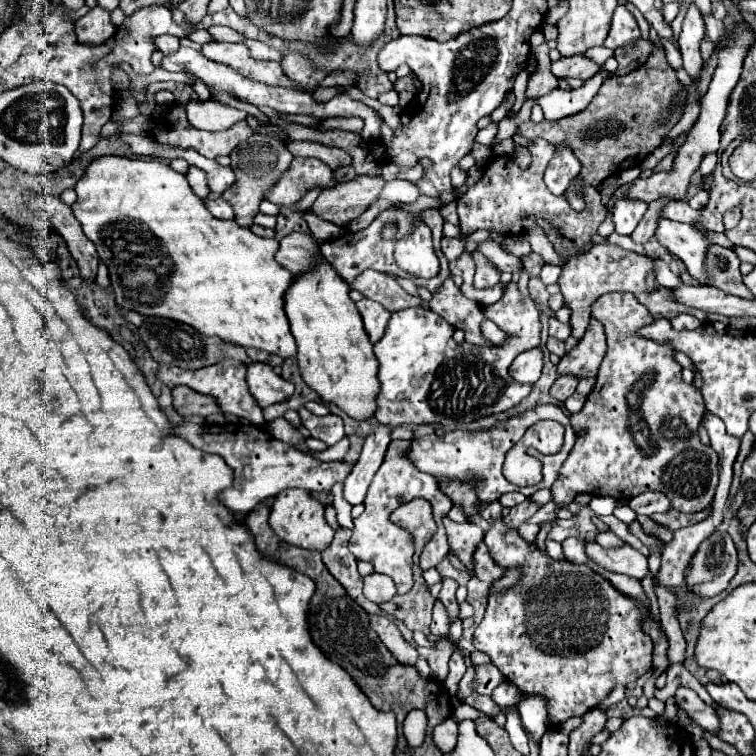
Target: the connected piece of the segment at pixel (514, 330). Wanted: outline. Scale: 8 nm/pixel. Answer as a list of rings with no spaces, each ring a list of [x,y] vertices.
[[[508,283],[502,299],[483,311],[486,318],[510,333],[512,339],[496,347],[470,343],[458,345],[452,339],[450,323],[428,307],[402,309],[390,315],[384,337],[374,345],[374,355],[380,363],[380,393],[376,397],[374,417],[384,423],[386,429],[376,429],[366,437],[362,455],[344,481],[344,497],[348,503],[356,505],[364,501],[370,481],[384,461],[392,427],[402,423],[442,423],[464,427],[480,417],[510,409],[530,393],[530,385],[512,381],[508,367],[518,353],[538,347],[540,343],[540,313],[532,297],[522,299],[516,283]]]

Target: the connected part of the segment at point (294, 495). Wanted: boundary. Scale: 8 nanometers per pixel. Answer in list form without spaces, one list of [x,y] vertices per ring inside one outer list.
[[[286,489],[286,493],[278,493],[270,513],[270,527],[282,541],[316,551],[326,549],[334,537],[334,529],[324,519],[324,505],[316,501],[312,493],[306,493],[306,489]]]

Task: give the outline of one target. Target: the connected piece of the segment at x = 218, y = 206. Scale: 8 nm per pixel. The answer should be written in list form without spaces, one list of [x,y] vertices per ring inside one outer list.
[[[222,197],[214,199],[214,201],[206,201],[206,207],[210,209],[210,213],[214,213],[214,217],[218,219],[234,219],[234,209],[230,209],[230,203],[224,201]]]

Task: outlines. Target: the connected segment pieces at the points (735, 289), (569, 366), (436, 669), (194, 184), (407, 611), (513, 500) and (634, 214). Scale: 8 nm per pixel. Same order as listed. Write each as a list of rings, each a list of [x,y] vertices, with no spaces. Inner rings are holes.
[[[710,245],[706,251],[706,273],[710,273],[710,285],[716,285],[724,293],[732,293],[738,297],[752,297],[752,293],[742,283],[740,273],[740,259],[732,249]]]
[[[592,317],[590,329],[586,329],[582,341],[566,353],[558,363],[558,375],[572,373],[576,377],[594,377],[606,353],[606,335],[602,323]]]
[[[448,639],[438,641],[438,647],[428,657],[430,669],[432,669],[432,673],[434,673],[436,679],[440,679],[440,681],[446,679],[446,675],[448,675],[448,661],[450,661],[452,653],[454,653],[454,647],[452,647],[452,643]]]
[[[190,165],[186,177],[188,177],[188,183],[190,183],[190,187],[194,189],[194,193],[196,193],[198,197],[206,199],[206,195],[210,193],[210,189],[208,189],[208,181],[206,181],[206,173],[202,173],[202,169]]]
[[[416,553],[416,561],[414,561],[413,587],[414,589],[411,589],[406,595],[395,595],[390,601],[381,604],[380,609],[384,613],[390,613],[396,619],[404,621],[410,631],[420,631],[424,635],[430,635],[434,597],[430,595],[430,589],[418,567],[418,553]],[[412,593],[414,593],[414,603],[412,603]]]
[[[519,491],[506,493],[500,497],[499,501],[503,507],[512,508],[520,503],[522,501],[525,501],[527,498],[520,493]]]
[[[620,197],[608,209],[608,217],[614,221],[616,233],[630,235],[636,229],[636,225],[640,223],[646,209],[648,209],[648,205],[644,201],[630,201],[628,197]]]

